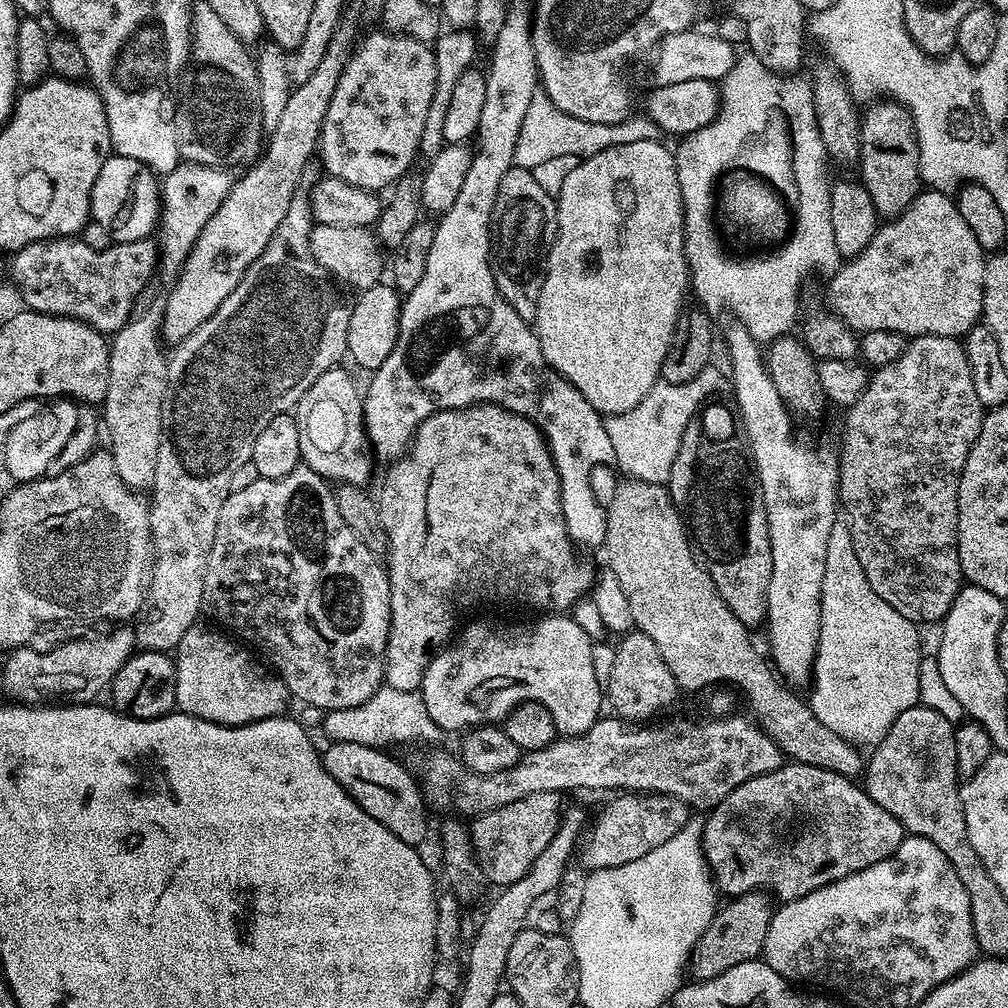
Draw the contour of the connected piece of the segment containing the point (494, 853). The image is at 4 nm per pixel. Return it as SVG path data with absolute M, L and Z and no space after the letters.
M543 792L530 794L526 798L518 798L518 802L510 802L498 810L477 815L471 821L470 831L472 844L476 848L476 857L484 871L485 881L496 883L496 886L507 886L518 882L530 866L534 866L534 858L542 854L542 850L554 838L554 830L558 830L562 811L561 793Z

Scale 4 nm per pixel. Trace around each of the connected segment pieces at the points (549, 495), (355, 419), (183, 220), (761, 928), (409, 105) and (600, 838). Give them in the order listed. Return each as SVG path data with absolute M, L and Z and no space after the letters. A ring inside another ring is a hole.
M471 404L468 408L451 408L450 410L442 410L441 412L435 412L433 416L430 418L426 418L420 423L418 426L418 430L416 431L415 436L412 438L412 442L410 445L410 451L407 453L406 458L401 458L395 463L391 465L392 468L388 472L388 477L384 480L384 485L380 488L380 496L378 492L378 503L380 506L380 517L382 518L382 526L384 527L385 534L388 535L388 550L386 553L386 571L388 574L388 585L390 586L390 614L392 617L390 618L390 630L388 631L388 641L386 642L386 650L384 651L384 684L387 687L393 688L394 690L410 690L411 692L417 691L419 689L420 684L424 681L424 671L428 669L428 663L432 661L434 653L445 647L453 639L454 633L457 631L456 628L456 619L459 618L460 612L464 612L467 608L472 608L475 604L492 604L495 600L501 600L504 604L525 604L528 608L541 608L539 611L544 614L564 614L571 609L572 605L576 603L577 600L581 599L585 595L584 592L588 587L592 584L592 572L587 568L584 564L576 564L576 560L572 557L572 551L574 551L574 545L572 540L568 537L568 531L566 530L566 524L564 522L564 515L562 514L562 502L560 501L560 479L558 478L558 470L554 466L554 462L552 461L552 451L548 448L548 442L544 439L544 435L540 433L539 428L536 427L536 424L532 420L527 420L524 416L519 416L518 414L514 414L510 410L506 410L505 408L499 408L497 404ZM476 500L478 500L478 504L482 502L482 518L476 518L478 522L474 524L474 506L472 504L476 504ZM440 516L442 516L442 522L432 522L432 524L442 524L442 526L430 526L430 528L426 528L426 536L424 536L424 542L428 544L428 532L432 530L442 530L442 556L440 556L440 572L438 572L438 566L436 564L432 564L432 560L428 562L428 556L426 556L426 570L418 570L420 566L418 566L418 562L420 562L420 546L418 546L418 532L420 532L420 528L424 528L424 524L420 526L420 518L426 518L424 522L426 522L426 526L430 526L430 522L428 522L428 518L438 518L440 520Z
M344 366L326 370L326 374L322 374L318 382L314 382L314 386L310 386L306 394L302 394L302 398L296 403L294 415L298 426L300 459L307 467L313 468L317 474L329 482L367 485L367 480L372 476L374 454L368 443L368 434L364 431L362 388L361 385L356 385L355 378L344 369Z
M182 162L174 171L163 177L160 190L159 231L176 232L180 240L195 238L200 235L210 218L222 206L230 194L234 176L227 172L227 167L214 164L189 164Z
M757 890L733 896L727 903L725 908L724 905L717 907L716 916L710 922L710 926L702 930L702 938L698 938L694 950L688 955L686 972L693 981L718 978L726 974L726 970L742 966L742 962L757 959L764 951L766 930L770 930L774 911L773 901Z
M383 30L367 36L368 33L357 43L356 51L342 70L342 78L338 78L334 96L330 98L330 106L322 122L318 160L324 163L323 171L327 175L346 182L352 188L376 194L379 188L391 189L408 172L407 168L418 160L426 113L430 110L430 98L434 98L436 63L433 49L421 40Z
M625 793L610 801L593 821L589 834L578 852L585 871L613 869L630 865L635 859L648 856L651 850L672 838L690 818L687 805L672 796L660 793Z

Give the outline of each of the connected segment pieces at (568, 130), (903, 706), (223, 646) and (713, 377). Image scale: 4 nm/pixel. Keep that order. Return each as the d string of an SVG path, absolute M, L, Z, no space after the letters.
M536 91L530 100L529 109L522 120L517 145L514 146L512 163L517 168L531 171L539 164L557 156L576 156L580 159L592 157L602 150L614 145L625 145L631 142L660 140L662 133L652 119L639 114L628 117L618 125L598 125L582 122L580 119L559 111L550 102L547 95Z
M838 526L831 531L830 540L826 548L826 567L822 582L822 598L820 599L820 628L819 628L819 648L816 651L815 666L813 668L812 687L814 690L808 694L808 701L812 708L812 713L824 726L833 730L849 744L855 745L861 750L870 750L880 744L882 738L889 733L898 714L903 714L905 710L917 707L920 700L920 632L917 625L912 624L902 614L888 602L883 602L878 594L874 594L873 587L866 579L866 574L862 571L858 556L854 553L853 540L850 538L849 530L846 526Z
M193 626L190 630L186 630L186 634L182 634L182 642L174 649L176 708L186 713L187 716L197 716L215 724L231 724L233 726L250 726L259 720L275 720L283 717L287 713L284 711L288 708L290 693L275 671L265 667L247 647L241 646L235 639L225 635L223 631L211 632L208 628L200 627Z
M709 364L692 381L683 385L657 381L638 406L624 415L607 417L604 424L610 444L614 446L615 467L621 468L627 479L667 485L670 461L678 454L678 446L681 445L682 434L690 418L717 388L718 372L715 365Z

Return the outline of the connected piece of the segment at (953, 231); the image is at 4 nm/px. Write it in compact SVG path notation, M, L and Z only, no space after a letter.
M922 190L912 199L910 206L906 206L906 210L877 227L866 250L841 263L831 273L827 303L857 334L870 330L890 330L905 338L963 338L973 326L981 323L984 315L985 259L986 249L978 246L978 238L974 238L962 214L958 214L955 199L944 190Z

